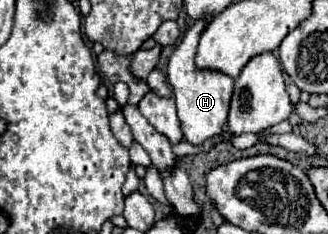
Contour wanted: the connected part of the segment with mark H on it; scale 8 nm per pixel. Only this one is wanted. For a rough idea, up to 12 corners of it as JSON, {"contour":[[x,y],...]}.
{"contour":[[197,20],[169,58],[167,80],[187,142],[227,124],[233,78],[197,70]]}

